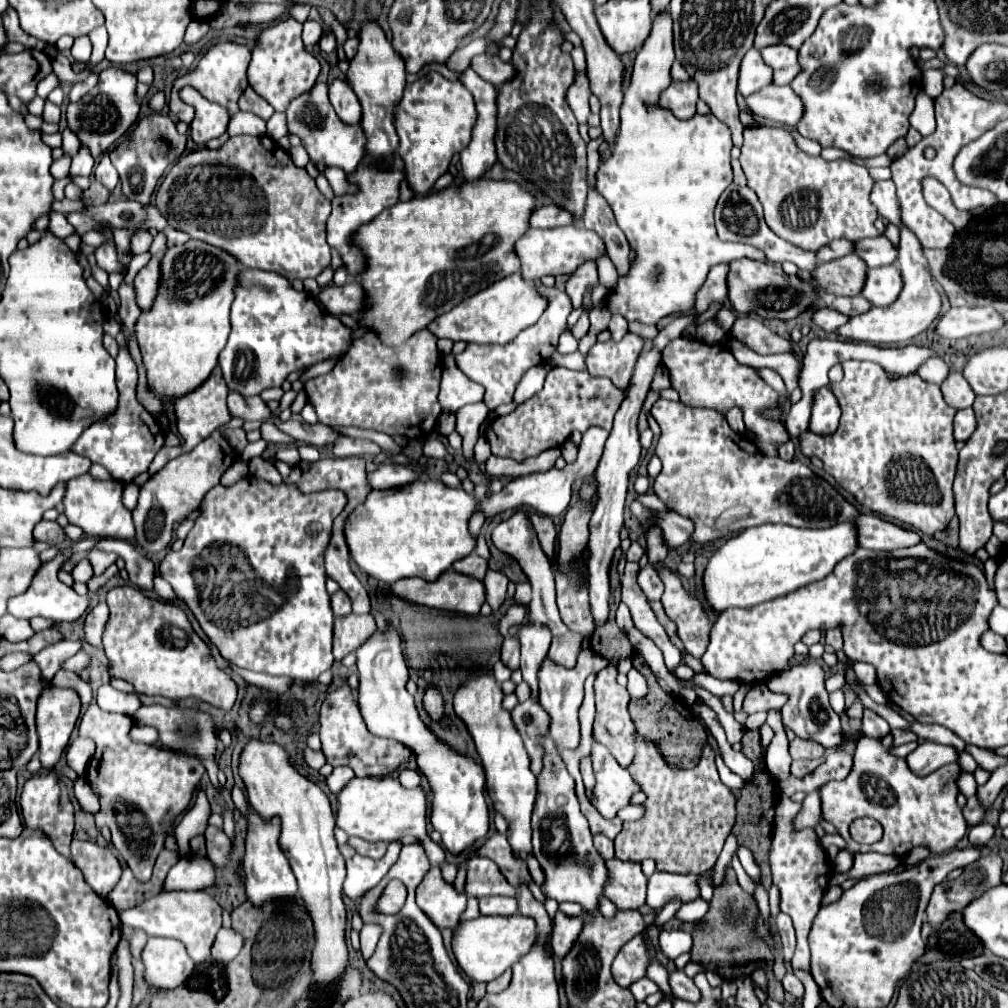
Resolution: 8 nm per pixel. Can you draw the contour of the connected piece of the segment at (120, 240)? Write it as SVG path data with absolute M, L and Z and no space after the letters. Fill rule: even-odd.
M112 227L113 239L115 245L117 245L117 251L119 251L119 261L123 261L123 269L127 271L127 267L129 267L129 261L131 261L131 255L129 255L129 251L131 251L131 247L129 247L129 243L131 243L131 233L135 233L137 229L116 229Z

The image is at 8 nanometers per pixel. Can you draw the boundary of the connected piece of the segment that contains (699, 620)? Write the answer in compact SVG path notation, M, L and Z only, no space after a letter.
M669 567L657 569L661 581L665 583L665 593L661 597L665 613L671 621L677 623L677 635L683 641L689 655L695 659L703 657L711 633L711 625L715 623L709 617L707 607L695 599L689 591L685 591L681 577Z

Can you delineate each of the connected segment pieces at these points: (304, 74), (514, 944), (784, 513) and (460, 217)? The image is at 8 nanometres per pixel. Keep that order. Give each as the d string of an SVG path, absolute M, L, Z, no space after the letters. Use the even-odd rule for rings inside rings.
M279 19L279 23L269 25L261 37L257 47L253 49L253 59L247 69L249 85L257 95L261 95L269 105L275 107L275 111L285 111L291 103L291 97L299 97L307 93L319 75L319 61L305 51L305 45L301 41L301 29L303 25L295 19Z
M523 915L511 917L477 917L473 921L465 921L455 929L453 937L453 953L459 967L473 981L489 983L495 977L503 975L513 963L517 963L523 955L531 951L537 937L535 919Z
M659 399L651 407L651 415L661 427L661 437L657 441L655 455L663 463L663 471L655 479L653 489L657 497L667 503L667 507L693 519L695 531L691 541L707 543L763 523L785 523L793 527L815 527L815 529L833 527L837 523L849 521L859 515L855 505L851 505L825 479L817 477L807 465L803 465L801 461L783 461L781 457L763 455L747 435L731 431L725 415L713 409L687 407L681 401Z
M477 179L477 181L463 181L459 187L447 187L441 191L433 191L427 195L419 195L419 197L411 197L409 201L399 201L391 207L387 207L383 213L379 213L371 223L363 225L357 233L355 233L355 245L359 245L367 257L367 271L359 277L359 283L363 285L365 293L367 293L367 301L371 303L371 307L367 311L361 313L361 325L371 327L373 331L377 331L385 345L399 345L403 343L411 333L425 329L435 317L451 311L455 305L459 305L459 301L487 289L487 285L493 285L495 281L499 281L501 277L509 277L511 273L519 273L519 255L515 253L515 241L519 237L523 237L523 233L529 229L529 217L537 207L537 199L525 191L519 183L515 181L493 181L493 179Z

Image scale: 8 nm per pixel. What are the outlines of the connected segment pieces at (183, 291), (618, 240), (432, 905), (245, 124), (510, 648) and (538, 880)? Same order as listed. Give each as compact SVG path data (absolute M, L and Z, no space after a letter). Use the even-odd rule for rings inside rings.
M195 239L179 247L169 247L161 257L159 295L153 301L153 309L141 313L135 323L149 385L161 401L171 401L173 397L197 389L215 369L217 357L231 331L229 311L239 273L241 265L235 257ZM175 295L203 297L181 303Z
M589 185L587 201L585 201L585 215L583 225L591 231L595 231L599 237L603 237L607 245L607 254L617 268L620 276L627 276L630 268L630 246L625 233L619 229L615 215L599 191ZM625 249L625 251L621 251Z
M433 867L417 887L417 905L437 929L455 929L465 911L467 897L445 883L439 867Z
M239 111L237 115L231 117L227 133L231 137L235 137L235 135L255 135L255 137L259 137L259 135L265 135L265 121L261 117L255 117L253 113Z
M511 637L511 639L503 641L501 661L511 669L519 669L519 641L517 639Z
M528 855L526 860L533 881L535 881L535 883L541 887L541 885L543 885L543 881L545 881L545 874L543 873L543 869L541 869L539 862L534 855Z

